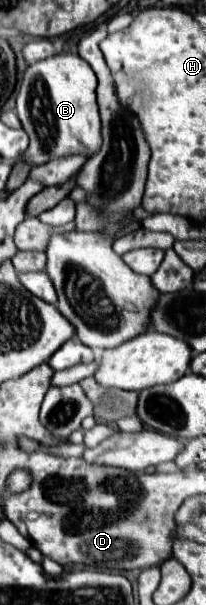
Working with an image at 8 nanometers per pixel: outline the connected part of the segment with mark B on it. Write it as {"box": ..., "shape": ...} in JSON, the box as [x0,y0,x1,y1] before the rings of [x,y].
{"box":[17,53,101,165],"shape":[[[57,53],[49,59],[29,65],[23,73],[17,95],[17,115],[31,139],[27,155],[21,159],[31,159],[31,163],[41,165],[47,159],[71,153],[83,153],[89,157],[99,151],[101,119],[95,89],[97,77],[89,63],[85,63],[79,55]]]}

